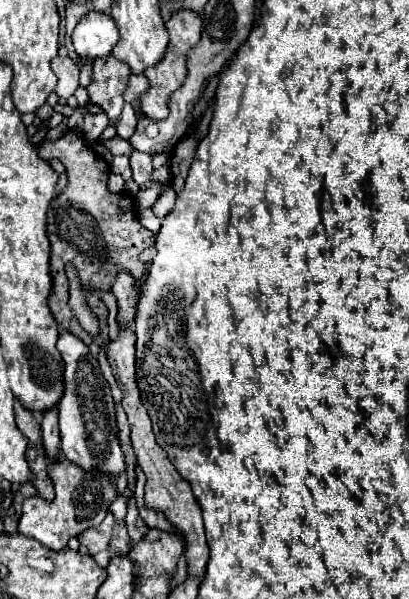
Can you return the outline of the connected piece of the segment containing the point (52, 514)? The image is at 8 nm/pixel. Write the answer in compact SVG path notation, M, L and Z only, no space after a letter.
M59 457L57 461L49 463L49 475L53 479L57 493L53 503L45 503L45 499L39 495L25 499L23 515L19 519L19 533L37 539L45 547L51 547L53 551L61 551L67 547L67 541L71 537L83 533L89 527L99 525L105 519L107 509L117 499L119 491L115 481L111 481L107 473L83 471L65 457Z

